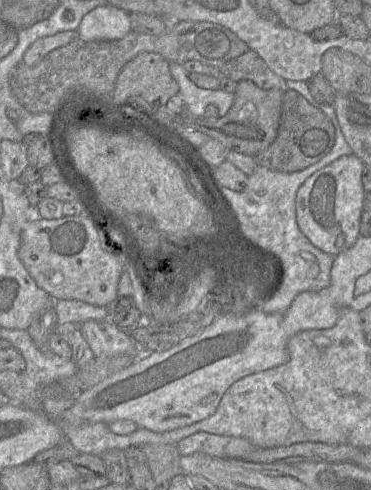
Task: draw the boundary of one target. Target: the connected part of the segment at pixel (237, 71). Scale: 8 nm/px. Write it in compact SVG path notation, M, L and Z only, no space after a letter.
M252 50L224 64L219 73L235 82L250 80L264 90L288 90L286 80L271 71L263 59Z

